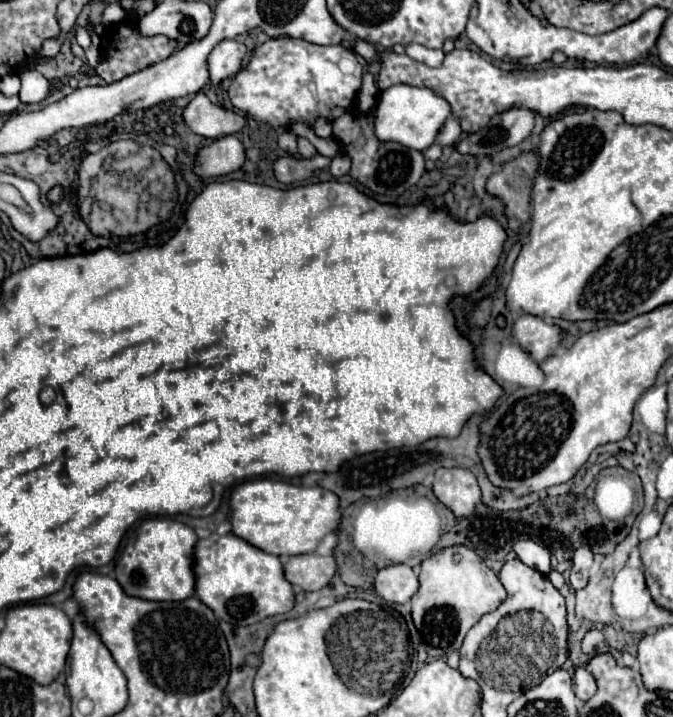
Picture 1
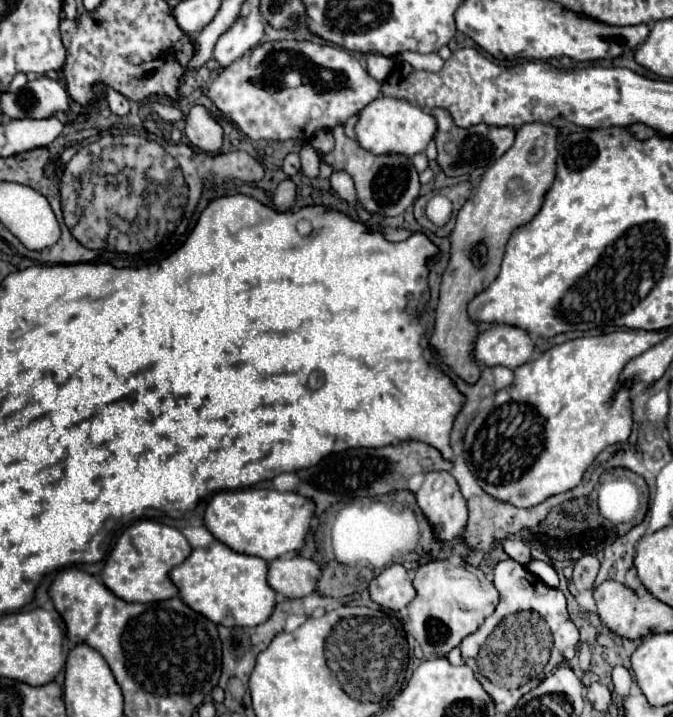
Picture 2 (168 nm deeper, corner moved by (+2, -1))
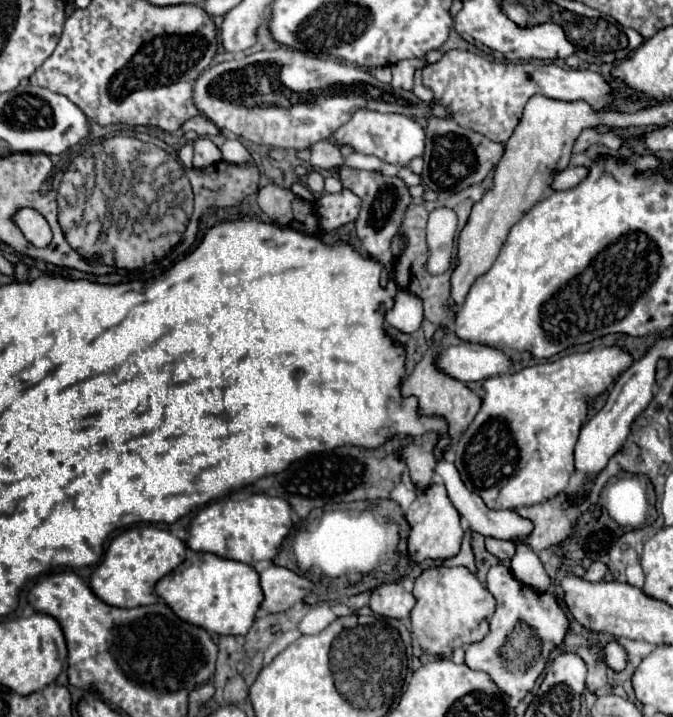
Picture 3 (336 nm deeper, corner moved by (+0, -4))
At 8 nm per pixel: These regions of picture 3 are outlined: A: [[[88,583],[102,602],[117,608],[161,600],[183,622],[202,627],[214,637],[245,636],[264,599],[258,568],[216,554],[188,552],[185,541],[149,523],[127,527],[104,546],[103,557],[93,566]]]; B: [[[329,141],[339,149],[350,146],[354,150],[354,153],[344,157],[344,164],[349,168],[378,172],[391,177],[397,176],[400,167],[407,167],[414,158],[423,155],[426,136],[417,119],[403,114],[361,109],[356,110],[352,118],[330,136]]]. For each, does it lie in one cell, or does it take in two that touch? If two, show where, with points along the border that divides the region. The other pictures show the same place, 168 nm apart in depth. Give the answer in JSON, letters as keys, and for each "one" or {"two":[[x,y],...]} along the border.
{"A":{"two":[[188,552],[180,564],[166,573],[153,586],[153,593],[158,599]]},"B":{"two":[[354,152],[372,153],[383,161],[388,161],[399,167]]}}

